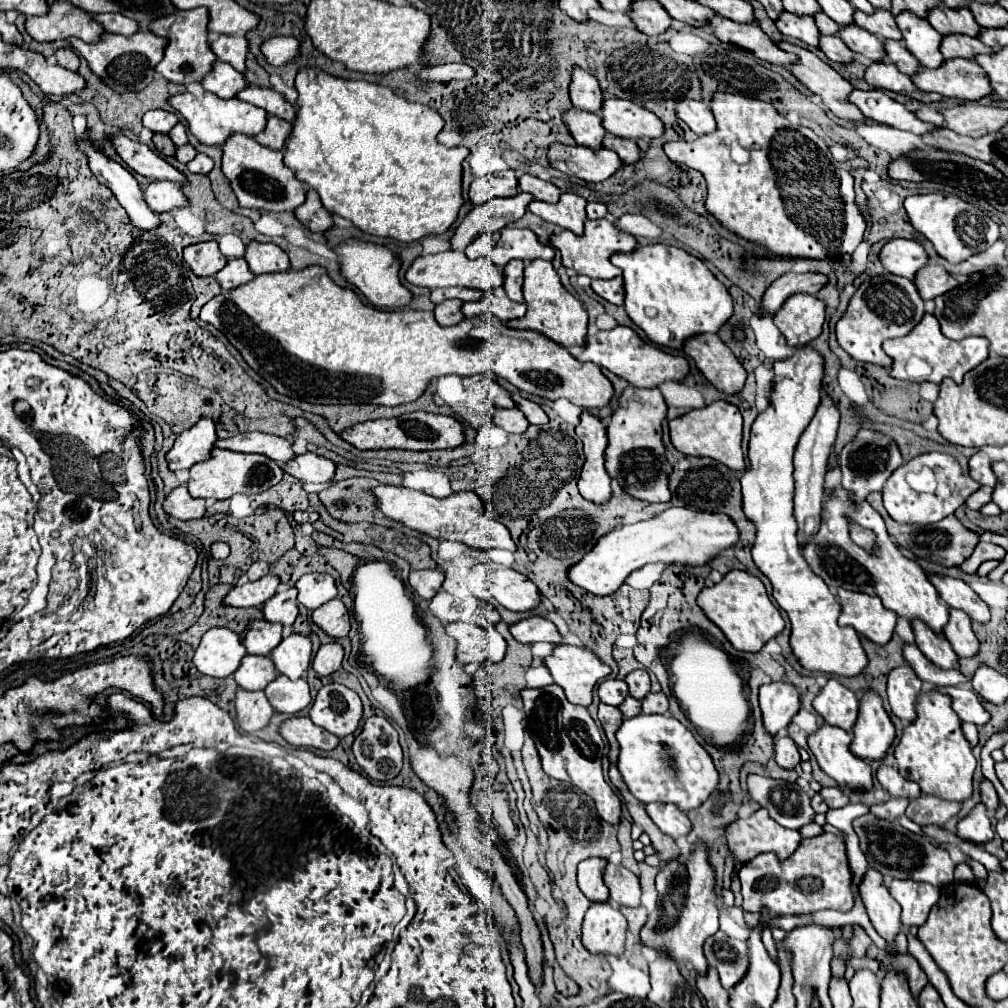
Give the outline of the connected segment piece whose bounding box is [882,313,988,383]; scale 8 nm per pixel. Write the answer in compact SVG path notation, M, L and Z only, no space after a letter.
M926 313L924 319L906 337L890 339L882 347L894 361L890 367L890 377L916 381L916 383L922 383L922 381L940 383L944 377L950 377L956 383L962 383L964 373L974 369L988 357L988 341L984 337L968 337L962 341L950 341L948 337L942 335L938 319L930 313Z

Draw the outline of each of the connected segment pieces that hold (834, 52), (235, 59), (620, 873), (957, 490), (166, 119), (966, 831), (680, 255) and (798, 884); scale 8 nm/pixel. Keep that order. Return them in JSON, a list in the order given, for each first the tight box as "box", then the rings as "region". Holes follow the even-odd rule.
[{"box":[820,35,854,63],"region":[[[820,35],[820,49],[824,51],[824,55],[830,61],[836,61],[836,63],[852,63],[854,61],[854,53],[846,47],[846,43],[840,37]]]},{"box":[210,35,248,71],"region":[[[218,35],[210,43],[212,53],[216,59],[230,63],[236,71],[244,71],[246,55],[248,55],[248,41],[242,35]]]},{"box":[604,863,640,907],"region":[[[608,863],[604,867],[604,883],[610,889],[610,903],[614,907],[638,907],[640,905],[640,881],[638,877],[626,869],[624,865]]]},{"box":[882,453,982,525],"region":[[[924,453],[918,455],[914,459],[910,459],[908,463],[904,463],[902,467],[898,467],[890,479],[886,481],[886,487],[882,491],[884,495],[884,507],[888,511],[888,515],[898,521],[898,523],[918,523],[918,525],[928,525],[928,523],[938,523],[940,519],[954,515],[958,507],[962,507],[966,503],[966,499],[978,491],[982,485],[978,485],[966,471],[962,471],[960,463],[946,453]],[[922,467],[932,469],[934,473],[934,481],[936,487],[934,491],[916,491],[908,485],[906,475],[908,473],[920,473]]]},{"box":[142,111,178,135],"region":[[[148,111],[144,117],[142,117],[142,125],[146,129],[150,129],[152,133],[162,133],[162,135],[168,135],[170,129],[178,123],[178,117],[174,113],[168,113],[168,111]]]},{"box":[956,803,994,845],"region":[[[978,803],[968,817],[964,817],[962,821],[958,821],[956,825],[956,835],[962,841],[970,841],[976,845],[984,845],[994,837],[994,831],[990,827],[990,819],[986,815],[986,807],[982,803]]]},{"box":[610,243,734,349],"region":[[[656,243],[638,247],[632,253],[616,253],[610,261],[622,269],[626,289],[624,309],[628,317],[656,345],[682,349],[684,341],[694,335],[718,333],[734,313],[728,289],[700,259],[684,249]]]},{"box":[740,835,854,927],"region":[[[818,835],[806,839],[788,859],[778,859],[774,853],[758,855],[750,863],[744,863],[740,869],[745,920],[750,927],[760,925],[759,912],[763,907],[770,917],[804,915],[824,909],[850,911],[854,905],[850,879],[852,871],[848,865],[844,839],[838,835]]]}]

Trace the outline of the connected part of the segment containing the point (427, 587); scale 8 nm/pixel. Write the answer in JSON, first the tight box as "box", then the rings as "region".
{"box":[410,569,444,601],"region":[[[424,569],[410,573],[410,585],[416,589],[420,597],[428,601],[438,593],[442,583],[444,583],[444,573],[440,569]]]}

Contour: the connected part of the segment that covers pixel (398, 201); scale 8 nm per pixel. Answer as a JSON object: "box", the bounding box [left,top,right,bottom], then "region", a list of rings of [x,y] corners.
{"box":[284,67,470,243],"region":[[[304,67],[304,69],[298,71],[296,89],[298,89],[298,111],[296,111],[296,121],[294,121],[292,133],[284,143],[284,163],[294,169],[298,181],[308,183],[310,187],[314,187],[320,193],[322,205],[330,213],[336,213],[340,217],[350,219],[364,233],[378,235],[378,237],[392,237],[392,239],[398,239],[398,241],[404,241],[404,243],[418,241],[426,235],[440,235],[456,221],[458,209],[464,203],[464,199],[462,199],[462,161],[468,157],[470,151],[466,147],[448,149],[448,147],[444,147],[436,141],[436,135],[444,127],[444,119],[438,115],[438,111],[434,111],[434,109],[430,109],[428,105],[422,105],[422,103],[406,101],[404,97],[396,95],[394,89],[390,89],[390,87],[368,83],[368,81],[346,81],[346,79],[340,79],[340,77],[328,75],[324,71],[316,71],[312,67]]]}

